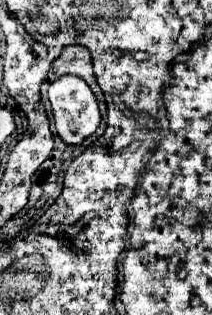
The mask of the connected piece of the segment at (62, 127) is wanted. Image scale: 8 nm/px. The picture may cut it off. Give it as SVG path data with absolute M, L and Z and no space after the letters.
M75 75L59 77L49 87L49 101L51 101L51 109L53 109L53 119L55 119L55 131L63 143L81 145L87 137L91 137L97 131L99 121L101 121L97 99L83 79L75 77Z

